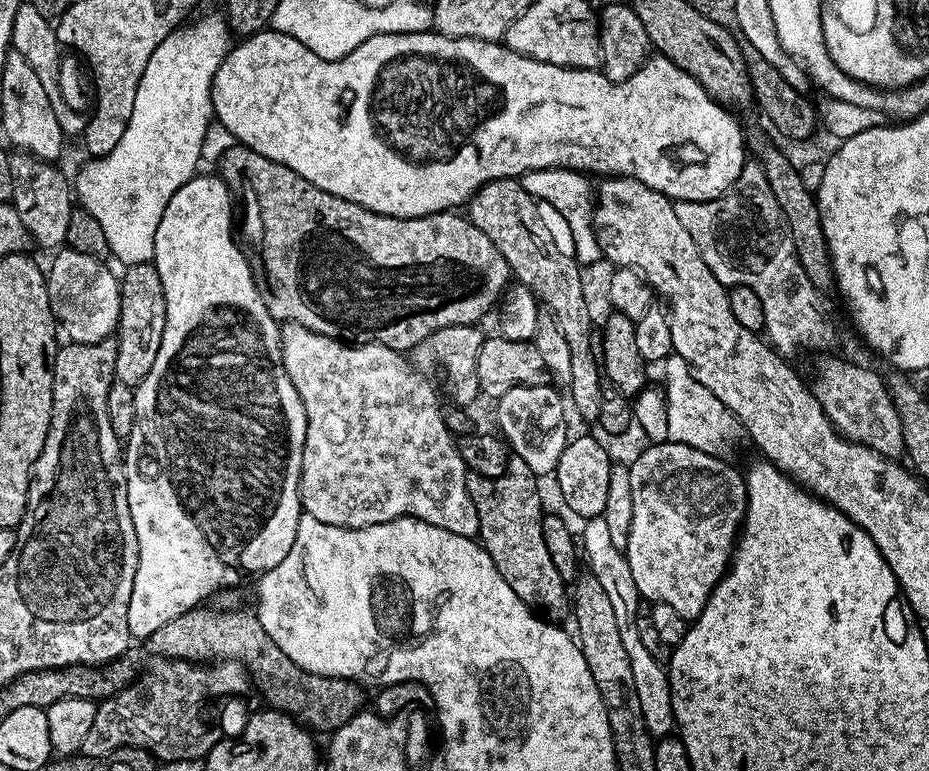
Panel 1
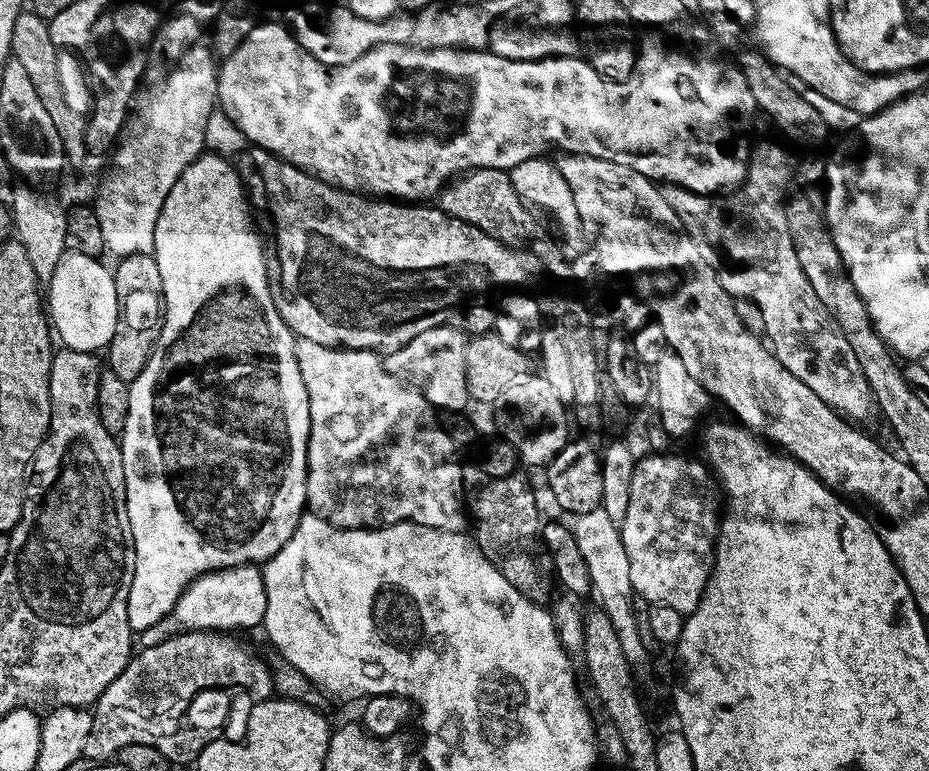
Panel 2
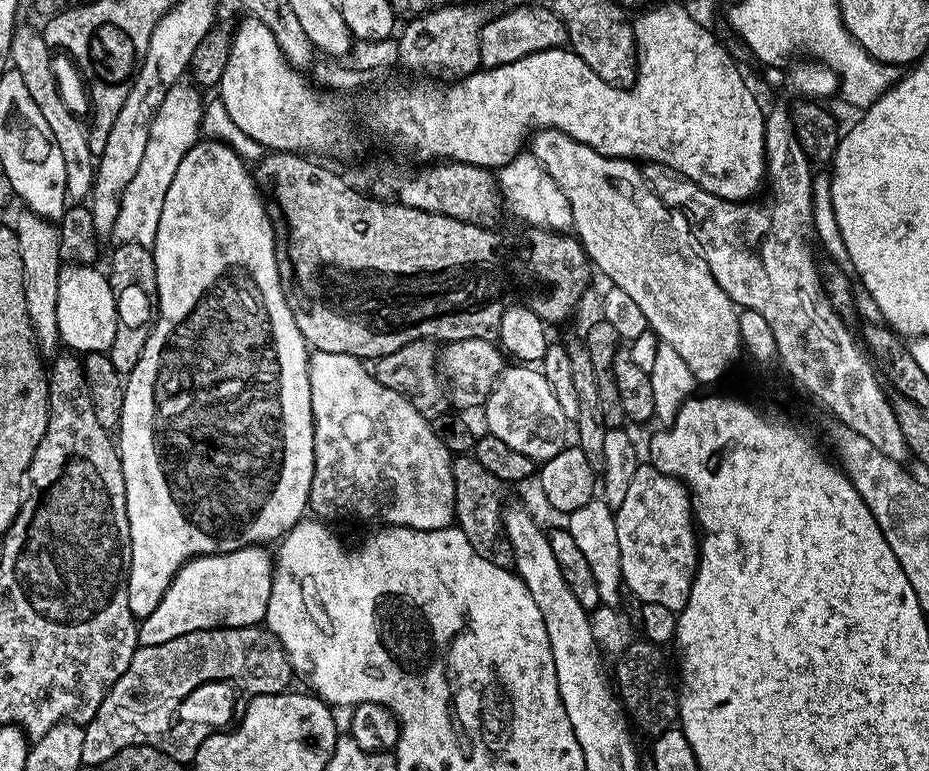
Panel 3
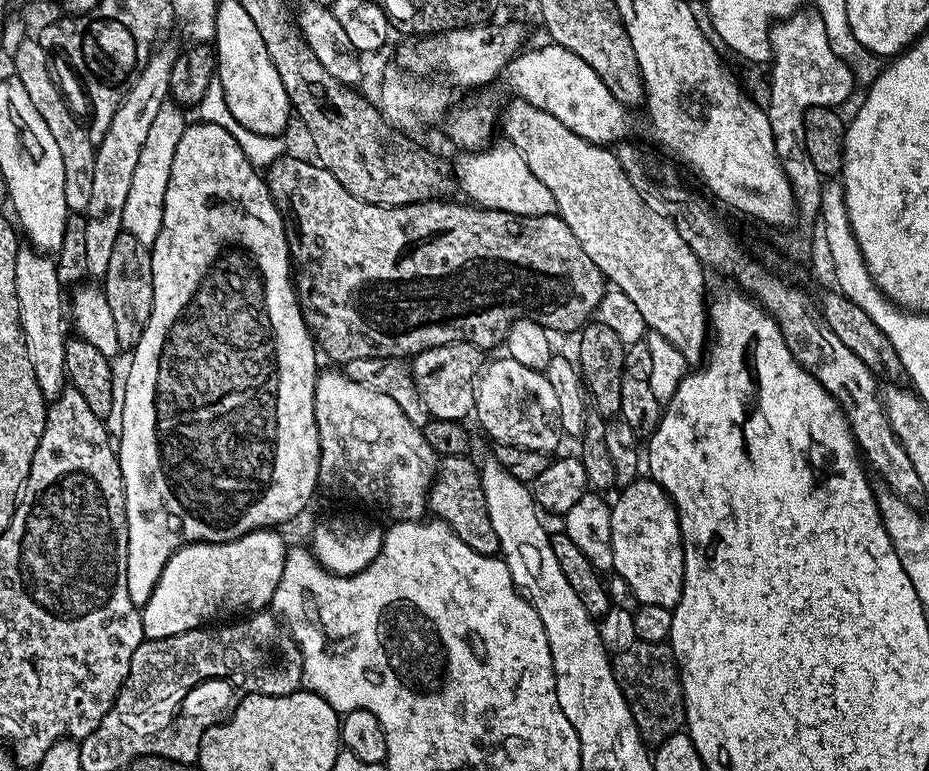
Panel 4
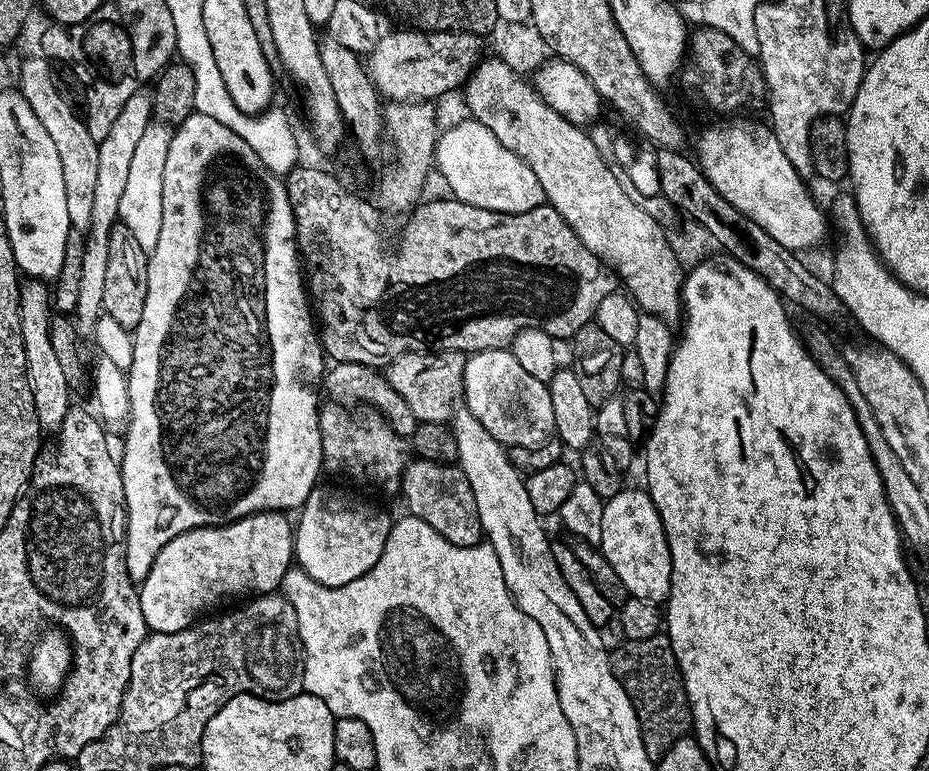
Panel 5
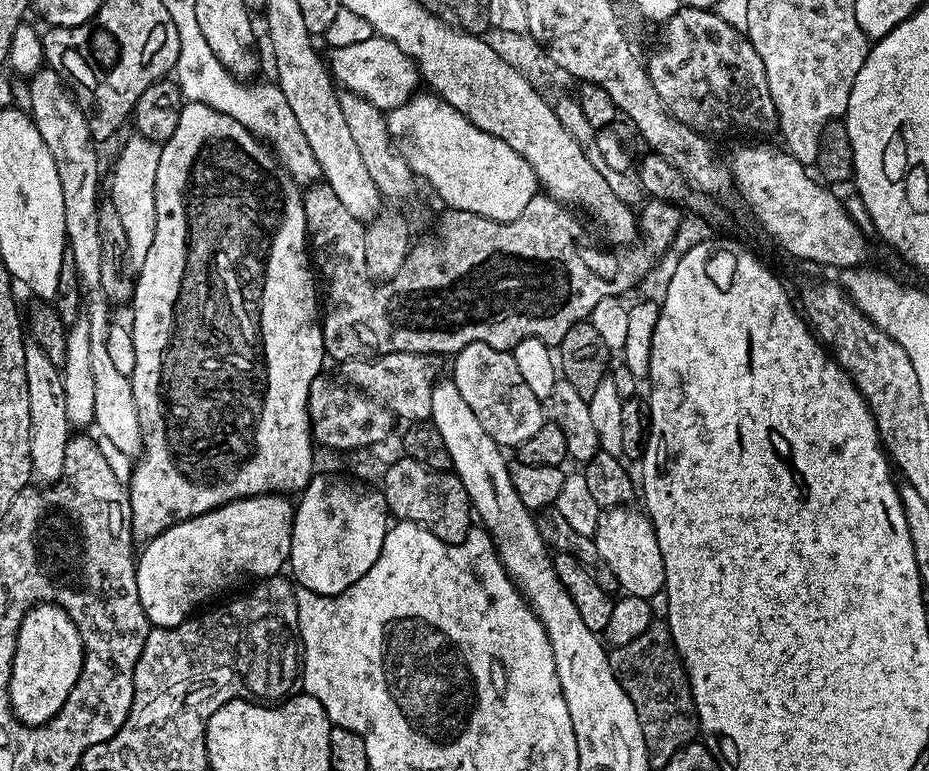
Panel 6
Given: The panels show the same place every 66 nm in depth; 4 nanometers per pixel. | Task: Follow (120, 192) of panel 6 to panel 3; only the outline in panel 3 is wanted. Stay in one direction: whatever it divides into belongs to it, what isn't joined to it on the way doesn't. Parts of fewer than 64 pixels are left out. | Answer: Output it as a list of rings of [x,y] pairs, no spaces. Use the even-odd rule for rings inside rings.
[[[188,82],[176,83],[166,94],[166,98],[162,98],[162,106],[158,106],[158,110],[154,114],[150,126],[150,138],[146,142],[146,154],[142,154],[142,166],[138,166],[134,178],[130,178],[130,186],[126,186],[126,190],[122,194],[118,222],[114,222],[112,236],[119,243],[137,244],[147,248],[152,248],[155,245],[158,234],[158,218],[162,218],[162,202],[166,202],[166,190],[170,190],[170,182],[174,182],[174,173],[178,170],[178,162],[182,162],[182,158],[186,158],[186,154],[196,145],[196,141],[201,139],[205,101],[200,100],[202,92],[199,87],[186,83]]]

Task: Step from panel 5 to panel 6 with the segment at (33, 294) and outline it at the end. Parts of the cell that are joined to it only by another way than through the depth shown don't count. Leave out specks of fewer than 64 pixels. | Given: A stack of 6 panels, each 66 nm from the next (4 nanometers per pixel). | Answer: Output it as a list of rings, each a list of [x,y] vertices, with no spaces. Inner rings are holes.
[[[33,342],[25,343],[26,394],[30,398],[30,462],[33,477],[44,486],[52,486],[63,477],[70,425],[66,418],[66,386],[61,369]]]

